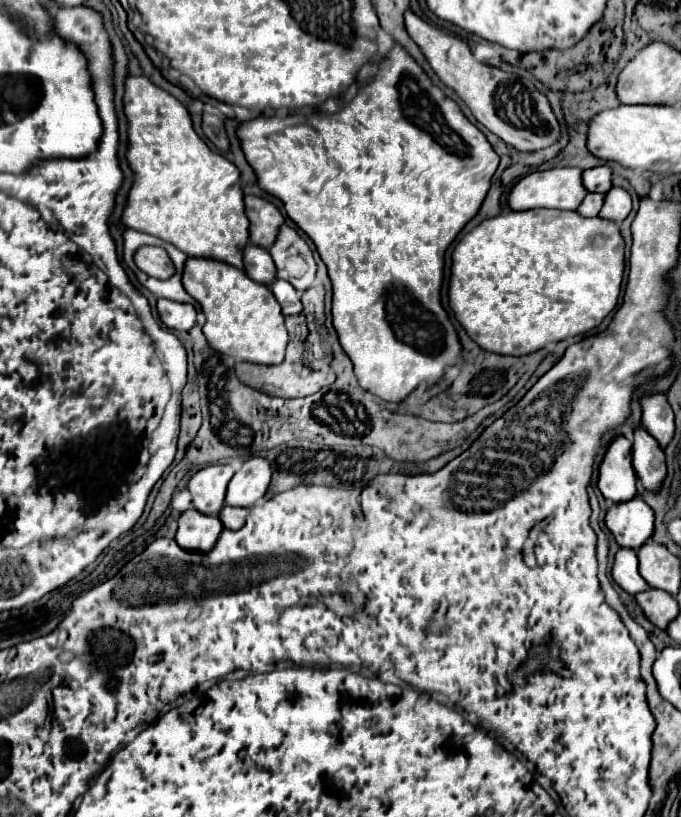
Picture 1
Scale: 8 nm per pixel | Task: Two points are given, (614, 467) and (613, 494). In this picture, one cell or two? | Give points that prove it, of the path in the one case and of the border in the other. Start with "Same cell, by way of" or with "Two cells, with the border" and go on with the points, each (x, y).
Same cell, by way of (618, 481)

